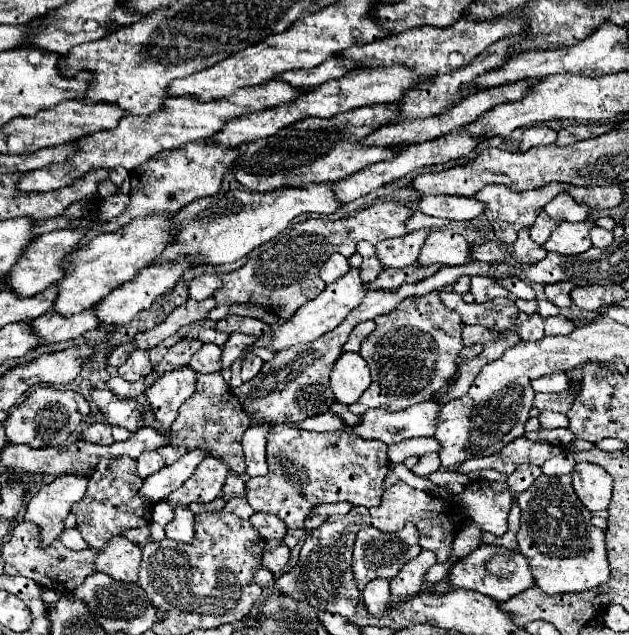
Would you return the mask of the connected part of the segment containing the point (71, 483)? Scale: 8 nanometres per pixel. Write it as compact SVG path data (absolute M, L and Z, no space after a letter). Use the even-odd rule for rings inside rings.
M61 475L47 483L29 503L25 521L41 527L41 543L51 545L65 527L65 517L71 505L77 503L87 491L87 477Z

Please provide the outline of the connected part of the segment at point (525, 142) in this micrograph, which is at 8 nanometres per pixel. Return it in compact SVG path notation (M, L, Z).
M535 125L535 127L525 129L525 133L521 137L521 149L519 151L527 151L527 149L539 147L539 145L549 145L549 143L555 143L555 139L557 139L555 131L551 131L545 125Z

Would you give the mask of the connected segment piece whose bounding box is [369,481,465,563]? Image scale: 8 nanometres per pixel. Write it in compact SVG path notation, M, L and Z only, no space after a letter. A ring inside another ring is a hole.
M403 481L385 489L385 493L381 497L381 505L369 509L369 513L371 513L371 525L377 527L379 531L385 531L385 533L401 531L403 525L407 521L411 521L419 531L419 547L433 551L438 563L445 563L451 557L455 535L457 535L461 523L465 521L463 511L457 503L441 501L439 497L433 497L427 491L417 491Z

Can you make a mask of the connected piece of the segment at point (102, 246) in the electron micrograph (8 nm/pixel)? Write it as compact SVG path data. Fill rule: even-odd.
M149 215L141 219L131 219L125 227L115 233L101 233L91 239L85 247L69 253L63 263L63 279L55 281L57 297L53 311L61 317L71 317L93 307L97 301L107 297L115 287L129 281L145 263L161 255L161 251L171 243L169 221L173 215Z

